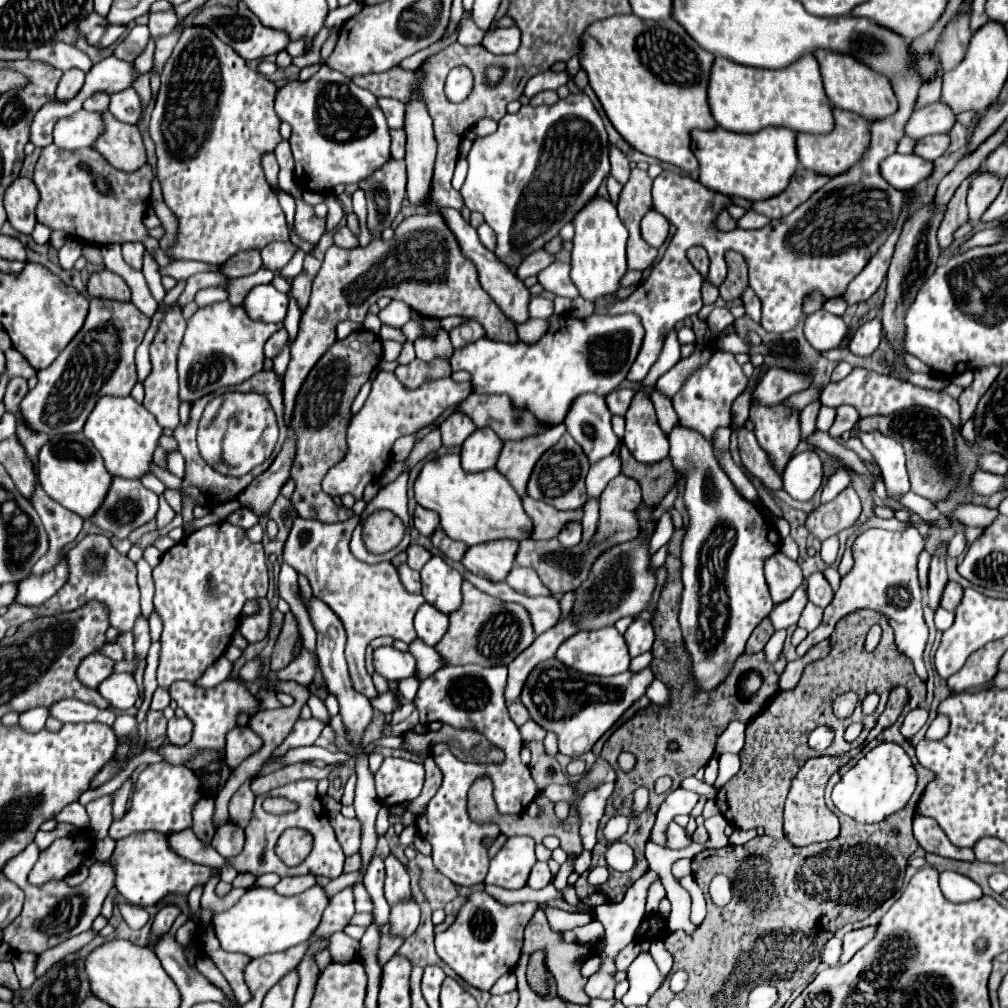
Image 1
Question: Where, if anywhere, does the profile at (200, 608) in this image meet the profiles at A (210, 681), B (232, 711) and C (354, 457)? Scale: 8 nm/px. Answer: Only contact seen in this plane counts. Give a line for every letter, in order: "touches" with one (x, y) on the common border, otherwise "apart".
A: touches (207, 668)
B: touches (181, 679)
C: apart

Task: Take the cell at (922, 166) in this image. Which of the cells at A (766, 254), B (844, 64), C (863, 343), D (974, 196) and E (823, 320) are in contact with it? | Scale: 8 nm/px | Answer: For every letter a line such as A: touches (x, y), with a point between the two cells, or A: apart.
A: touches (887, 180)
B: apart
C: apart
D: apart
E: apart

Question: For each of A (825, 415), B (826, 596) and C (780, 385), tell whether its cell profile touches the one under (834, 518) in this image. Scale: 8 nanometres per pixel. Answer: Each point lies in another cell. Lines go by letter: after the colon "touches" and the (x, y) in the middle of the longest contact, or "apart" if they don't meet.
A: apart
B: apart
C: apart

